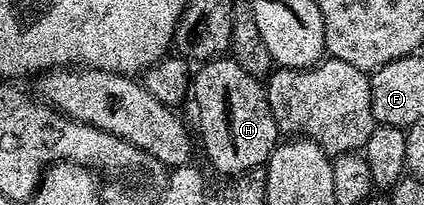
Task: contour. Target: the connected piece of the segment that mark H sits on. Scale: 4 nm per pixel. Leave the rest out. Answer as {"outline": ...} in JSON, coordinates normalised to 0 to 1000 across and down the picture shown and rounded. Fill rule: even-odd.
{"outline":[[[519,283],[486,298],[479,332],[455,371],[455,488],[469,522],[469,644],[479,659],[479,741],[488,780],[533,868],[566,859],[571,839],[594,839],[599,820],[627,805],[639,737],[660,698],[663,649],[644,576],[644,537],[630,493],[630,434],[608,371],[568,341],[552,283]]]}

